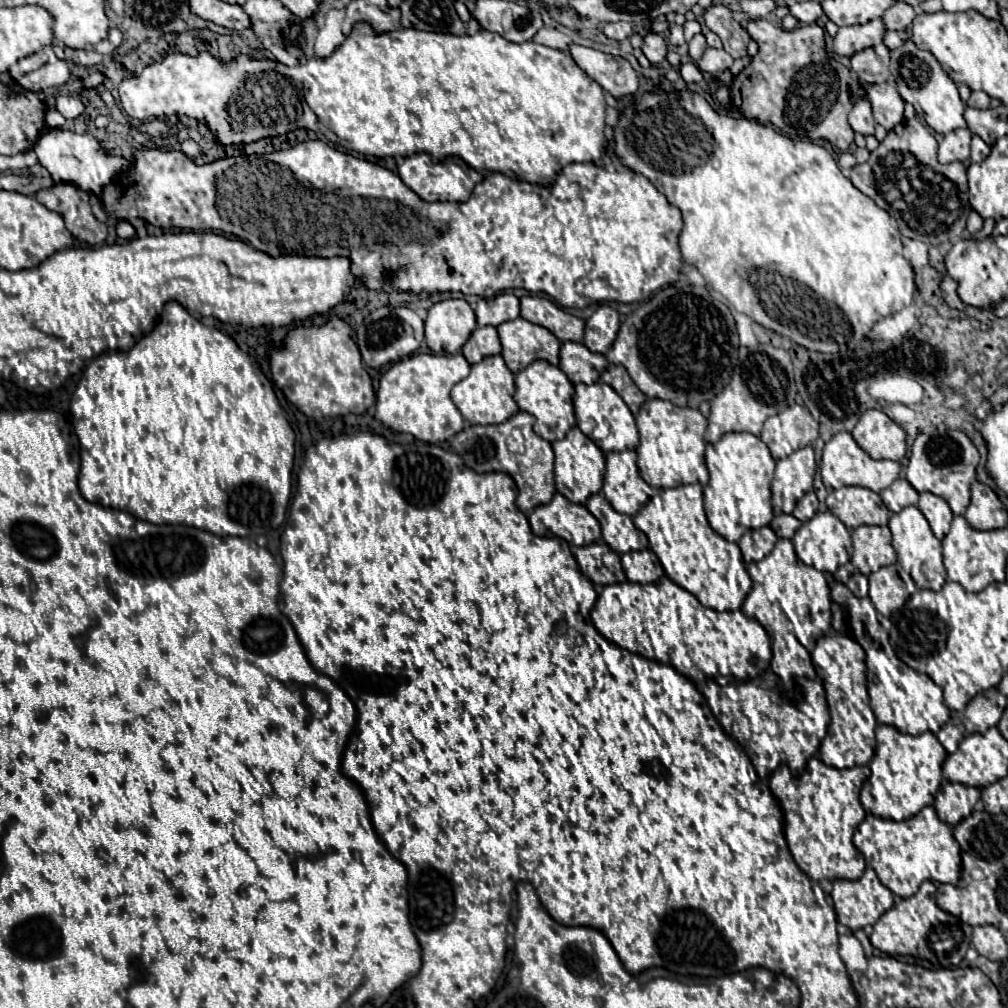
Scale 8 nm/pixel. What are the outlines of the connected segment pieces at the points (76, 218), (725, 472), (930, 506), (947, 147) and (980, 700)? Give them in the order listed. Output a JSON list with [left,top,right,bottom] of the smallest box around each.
[[35,183,107,245],[703,433,775,541],[917,493,953,539],[939,129,971,163],[965,687,1007,733]]

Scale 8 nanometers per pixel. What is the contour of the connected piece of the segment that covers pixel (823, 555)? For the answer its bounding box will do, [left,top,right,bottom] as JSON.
[793,511,851,573]

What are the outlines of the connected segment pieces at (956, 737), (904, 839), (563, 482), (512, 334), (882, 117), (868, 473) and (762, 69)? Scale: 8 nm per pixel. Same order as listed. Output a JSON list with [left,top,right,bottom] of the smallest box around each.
[[937,717,965,753],[853,807,961,897],[553,427,605,503],[497,319,561,373],[867,83,905,129],[821,431,901,493],[733,19,853,151]]

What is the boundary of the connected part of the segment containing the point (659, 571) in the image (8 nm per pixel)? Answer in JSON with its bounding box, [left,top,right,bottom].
[621,549,665,585]

